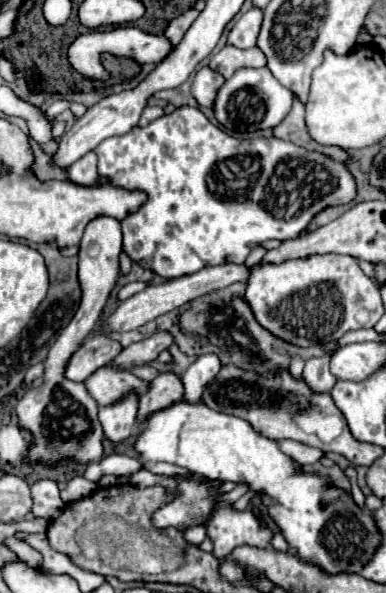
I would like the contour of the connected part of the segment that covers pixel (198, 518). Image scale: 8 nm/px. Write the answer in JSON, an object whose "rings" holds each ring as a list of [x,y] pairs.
{"rings":[[[182,476],[178,478],[180,486],[176,492],[176,500],[160,508],[160,512],[152,516],[152,522],[158,528],[168,528],[168,526],[190,528],[192,524],[202,522],[212,510],[212,492],[208,492],[206,484],[190,482]]]}

